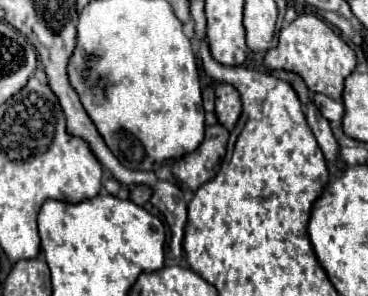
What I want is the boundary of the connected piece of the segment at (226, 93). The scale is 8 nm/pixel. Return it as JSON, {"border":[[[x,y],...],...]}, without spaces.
{"border":[[[218,83],[218,87],[216,87],[216,115],[218,115],[218,121],[226,129],[232,131],[240,113],[242,113],[240,93],[228,83]]]}

